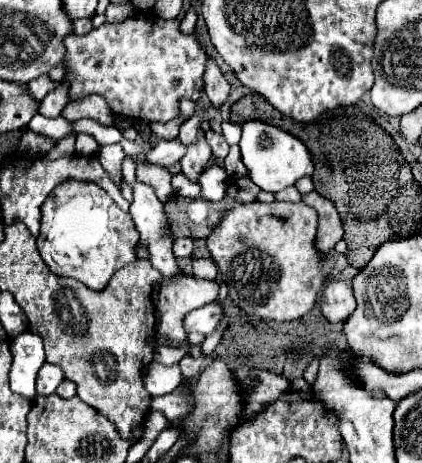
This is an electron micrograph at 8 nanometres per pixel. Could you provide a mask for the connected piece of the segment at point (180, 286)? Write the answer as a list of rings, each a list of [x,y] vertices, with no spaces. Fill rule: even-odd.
[[[182,273],[174,277],[162,277],[158,285],[160,285],[160,291],[158,291],[158,305],[156,305],[156,331],[160,335],[166,335],[178,347],[186,339],[186,333],[182,331],[184,315],[198,307],[214,303],[218,299],[218,283]]]

